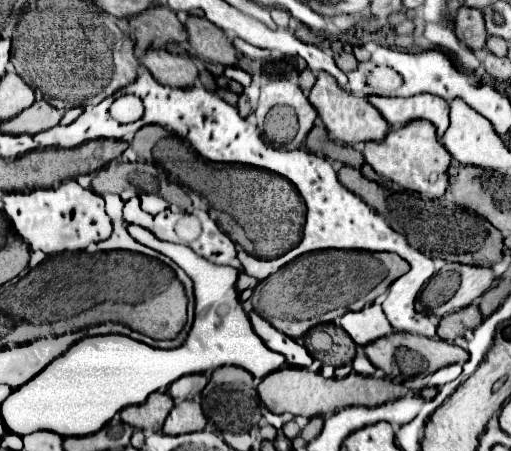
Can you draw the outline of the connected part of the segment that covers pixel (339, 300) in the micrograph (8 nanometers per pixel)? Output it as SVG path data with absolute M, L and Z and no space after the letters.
M316 251L316 253L306 253L306 255L290 261L288 265L284 265L282 269L278 269L276 273L272 273L268 279L262 281L260 301L258 301L256 311L270 325L274 325L278 331L286 333L292 339L300 339L314 325L326 323L328 311L338 309L338 307L348 307L354 301L356 303L350 309L354 309L354 311L362 309L364 305L372 303L378 295L382 295L398 277L402 277L400 275L402 269L406 269L406 271L410 269L410 265L396 253L386 255L384 259L386 259L384 263L388 263L386 265L388 267L386 279L384 279L382 261L372 257L372 253L368 253L368 251Z

